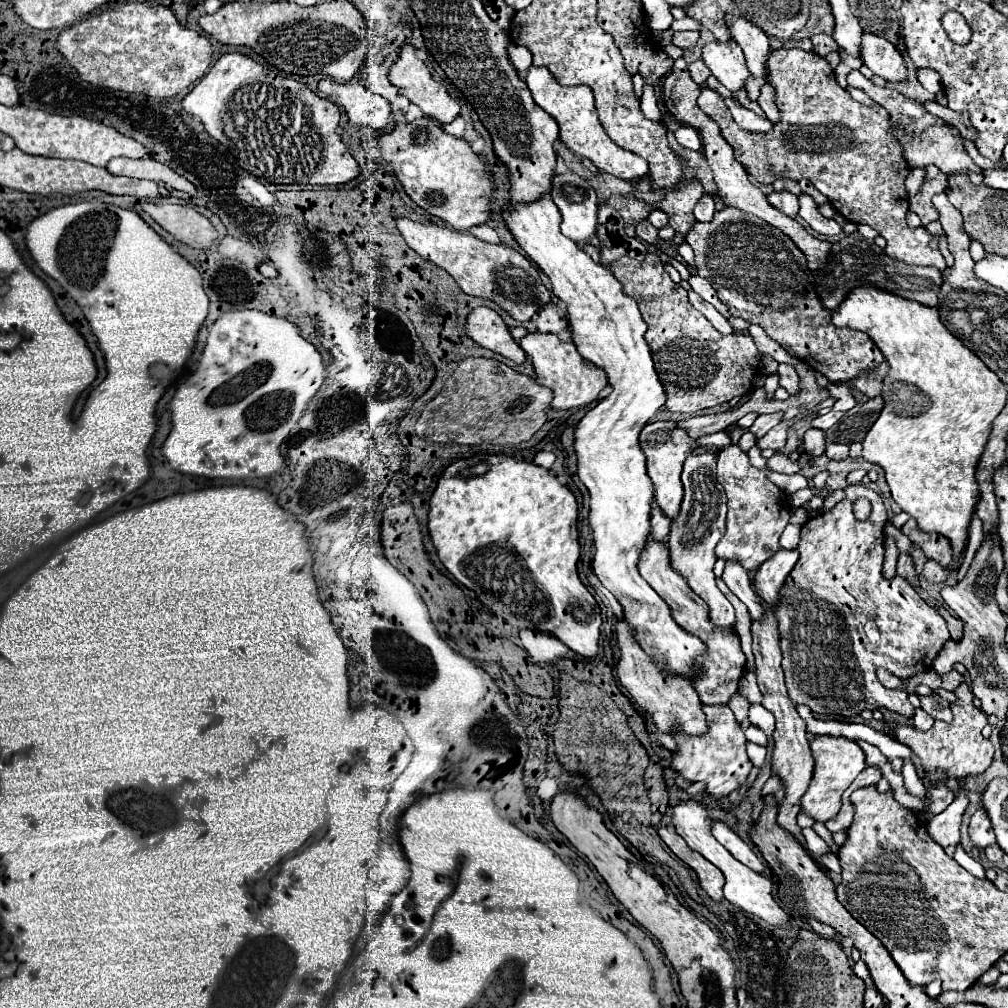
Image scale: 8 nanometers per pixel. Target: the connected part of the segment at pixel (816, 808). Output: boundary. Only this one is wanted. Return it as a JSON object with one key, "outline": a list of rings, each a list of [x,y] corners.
{"outline":[[[815,737],[811,743],[811,755],[815,759],[813,777],[809,783],[807,793],[803,795],[803,811],[811,815],[815,821],[827,821],[837,815],[841,809],[841,795],[851,785],[851,781],[865,769],[865,755],[855,741],[843,737]]]}

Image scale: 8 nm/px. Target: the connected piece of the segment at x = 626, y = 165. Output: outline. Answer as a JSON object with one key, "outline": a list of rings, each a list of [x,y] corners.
{"outline":[[[531,67],[527,71],[527,79],[525,79],[533,101],[545,109],[557,123],[559,123],[559,139],[561,143],[577,157],[585,157],[589,159],[599,171],[605,171],[617,179],[623,179],[631,185],[639,183],[641,177],[645,177],[649,173],[649,165],[643,157],[621,149],[619,145],[615,145],[605,129],[599,125],[597,119],[597,109],[593,103],[593,93],[587,85],[577,85],[577,87],[563,87],[555,81],[555,77],[545,69],[545,67]]]}

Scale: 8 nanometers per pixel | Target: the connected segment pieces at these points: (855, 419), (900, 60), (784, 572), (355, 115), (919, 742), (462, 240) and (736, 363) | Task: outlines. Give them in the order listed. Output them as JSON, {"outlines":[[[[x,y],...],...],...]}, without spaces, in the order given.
{"outlines":[[[[873,397],[867,403],[857,403],[853,409],[849,409],[835,427],[829,427],[825,431],[827,443],[845,443],[851,445],[855,441],[863,441],[865,433],[871,429],[875,419],[879,417],[879,411],[883,409],[883,399]]],[[[863,31],[859,57],[863,65],[867,65],[875,75],[883,77],[889,83],[907,81],[907,67],[905,57],[883,37],[877,37],[869,31]]],[[[779,549],[773,557],[769,557],[755,573],[753,573],[753,589],[755,593],[767,603],[775,605],[779,599],[779,589],[785,583],[787,575],[791,573],[793,565],[797,563],[797,551]]],[[[321,79],[317,89],[347,111],[351,125],[363,125],[381,131],[389,121],[389,101],[371,93],[361,83],[337,83],[333,79]]],[[[961,683],[955,689],[957,701],[951,705],[953,711],[953,721],[935,721],[935,725],[923,733],[907,725],[895,725],[887,723],[889,731],[895,735],[897,741],[905,743],[907,747],[913,749],[913,753],[919,757],[923,769],[933,769],[933,771],[943,771],[949,777],[967,777],[967,775],[979,775],[983,773],[991,761],[993,761],[993,745],[989,739],[981,735],[981,729],[987,725],[987,715],[973,705],[973,693],[967,683]]],[[[397,219],[397,231],[419,257],[431,261],[433,265],[445,269],[461,287],[463,293],[473,297],[483,297],[497,303],[505,309],[515,321],[529,321],[539,309],[543,309],[551,301],[549,289],[543,285],[539,269],[523,257],[519,251],[485,243],[471,233],[459,233],[445,225],[423,225],[411,219]]],[[[649,253],[643,261],[621,257],[609,265],[623,291],[637,301],[643,321],[647,323],[645,339],[649,343],[655,371],[665,387],[665,407],[677,413],[697,413],[701,409],[743,397],[751,391],[751,377],[759,371],[761,353],[751,335],[733,333],[721,335],[699,315],[689,303],[687,291],[673,283],[661,259]]]]}

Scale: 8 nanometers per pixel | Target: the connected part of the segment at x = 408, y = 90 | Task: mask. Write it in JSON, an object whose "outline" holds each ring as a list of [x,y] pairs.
{"outline":[[[403,45],[403,47],[401,47],[399,59],[397,59],[397,61],[391,65],[391,69],[389,69],[389,81],[399,89],[399,93],[401,93],[403,97],[407,97],[407,99],[409,99],[411,103],[415,103],[427,117],[431,117],[431,119],[435,119],[435,121],[439,121],[439,123],[451,123],[451,121],[459,115],[459,109],[461,109],[459,103],[457,103],[455,99],[451,99],[449,93],[447,93],[447,89],[429,75],[425,63],[423,63],[421,59],[417,59],[415,47],[411,47],[411,45]]]}

